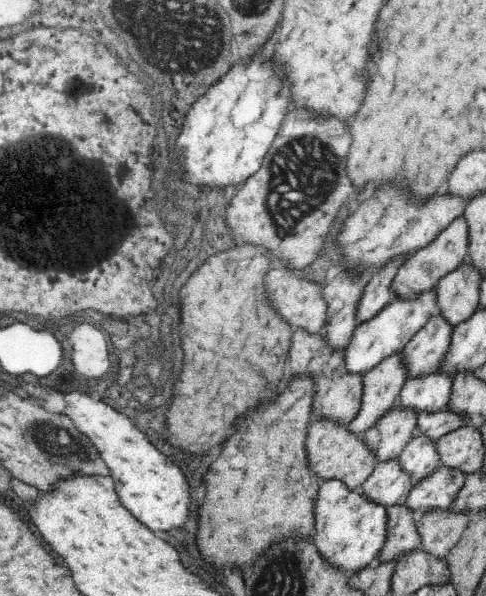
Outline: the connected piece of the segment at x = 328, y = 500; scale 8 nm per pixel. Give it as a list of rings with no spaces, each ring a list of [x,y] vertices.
[[[329,479],[329,481],[321,483],[319,497],[315,501],[315,535],[311,539],[313,539],[315,547],[319,549],[319,555],[331,567],[343,571],[345,577],[351,577],[357,571],[363,571],[385,547],[385,541],[387,541],[387,509],[379,507],[377,503],[373,503],[369,499],[365,499],[363,489],[351,491],[351,489],[345,489],[343,481]]]

